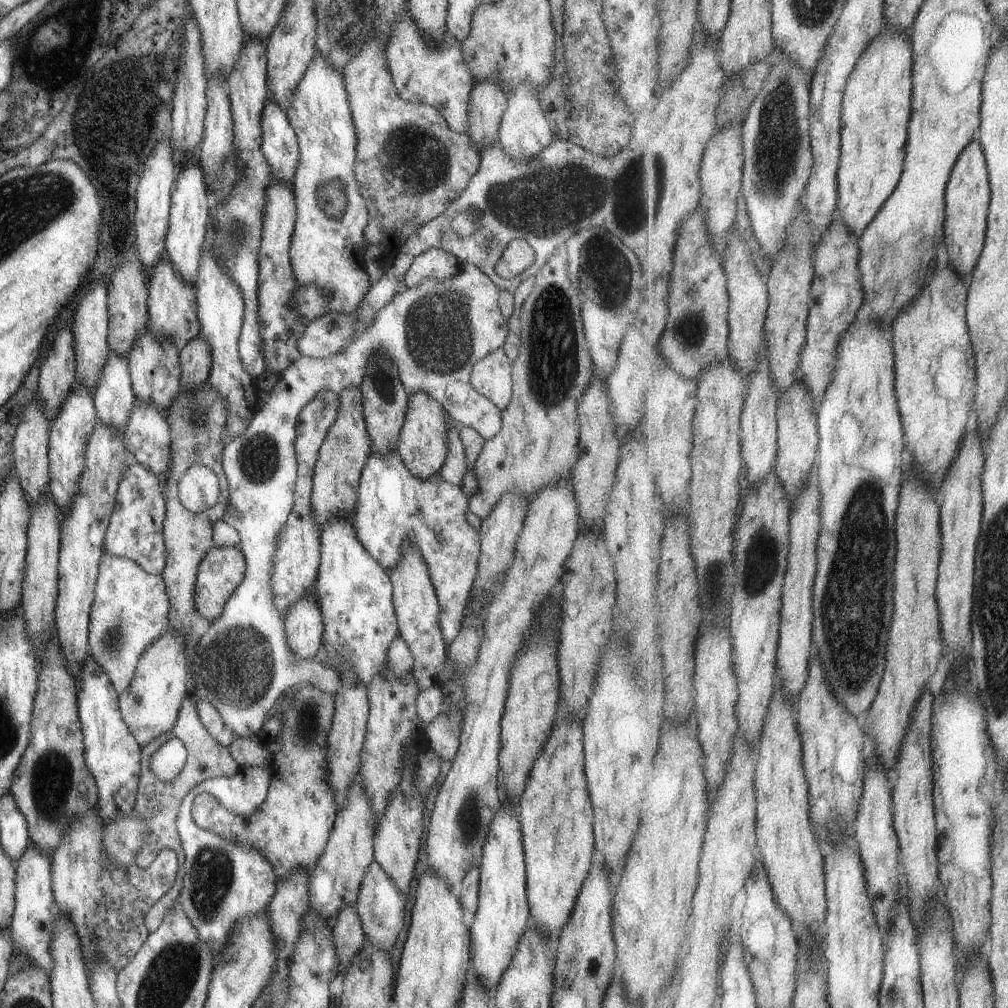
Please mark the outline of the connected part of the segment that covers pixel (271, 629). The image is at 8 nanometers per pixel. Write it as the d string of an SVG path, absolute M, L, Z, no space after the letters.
M470 264L463 265L461 272L447 282L423 280L417 286L401 288L375 316L371 326L359 331L357 337L337 354L329 358L309 358L302 355L293 360L276 379L269 396L260 406L247 430L237 438L224 443L222 452L223 472L228 483L228 505L220 522L235 528L241 540L241 553L245 560L243 580L231 592L221 614L210 621L202 631L193 655L188 663L188 677L193 682L192 694L196 699L209 702L217 710L220 718L231 734L237 738L252 737L265 722L265 714L285 689L297 688L304 683L317 686L331 696L339 688L339 676L324 662L316 658L299 658L285 640L284 615L273 604L271 592L271 572L273 556L277 550L277 534L287 521L293 505L293 492L296 480L297 464L294 452L294 427L299 410L310 402L319 390L331 390L339 395L343 388L359 386L365 370L367 356L373 350L385 352L397 369L397 376L408 394L421 391L435 399L445 410L448 418L460 426L471 427L484 440L493 438L501 428L500 410L484 396L473 390L469 382L472 365L486 354L493 352L504 343L508 326L497 304L500 290L491 280Z

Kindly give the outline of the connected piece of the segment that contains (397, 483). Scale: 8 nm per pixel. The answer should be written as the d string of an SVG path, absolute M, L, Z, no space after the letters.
M387 450L385 454L370 452L357 488L351 520L361 546L385 571L399 562L404 541L418 548L435 591L438 625L447 646L459 632L480 549L478 529L466 522L467 498L461 487L415 478L403 466L397 452Z

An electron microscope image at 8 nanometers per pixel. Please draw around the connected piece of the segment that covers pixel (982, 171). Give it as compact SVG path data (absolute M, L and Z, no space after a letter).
M976 138L960 154L947 187L947 222L944 240L946 246L944 250L950 266L954 267L954 270L965 280L971 279L972 272L978 265L986 245L991 199L990 171L986 154L983 152L982 142Z

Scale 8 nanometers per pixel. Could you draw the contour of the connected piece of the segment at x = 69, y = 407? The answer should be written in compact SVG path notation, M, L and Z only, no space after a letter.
M77 380L67 390L59 412L50 422L48 440L49 481L48 492L59 510L59 515L65 515L67 506L75 494L75 482L79 480L79 472L83 470L83 454L87 440L95 427L95 406L93 405L93 389L81 386Z

